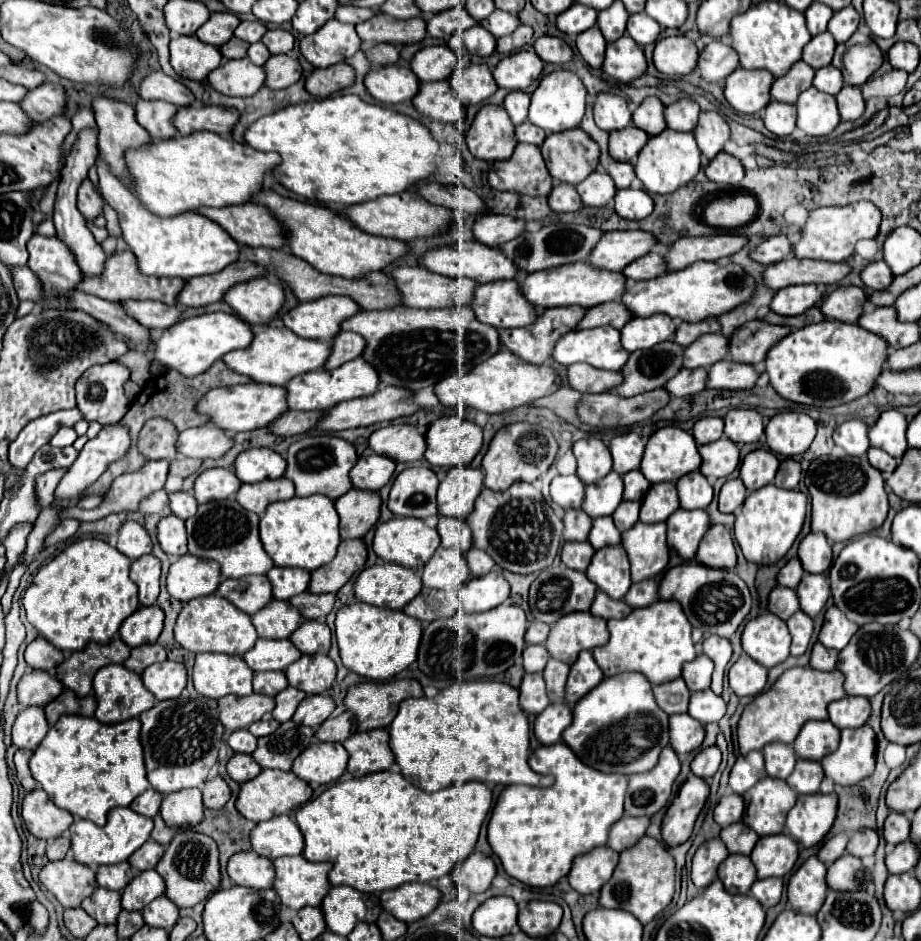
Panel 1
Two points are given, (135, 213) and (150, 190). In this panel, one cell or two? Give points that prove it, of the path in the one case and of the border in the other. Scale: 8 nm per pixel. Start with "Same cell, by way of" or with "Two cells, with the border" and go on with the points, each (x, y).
Two cells, with the border (128, 185), (130, 191), (138, 198), (138, 201), (148, 211), (150, 211), (150, 213), (162, 217), (173, 217), (187, 212), (196, 212)

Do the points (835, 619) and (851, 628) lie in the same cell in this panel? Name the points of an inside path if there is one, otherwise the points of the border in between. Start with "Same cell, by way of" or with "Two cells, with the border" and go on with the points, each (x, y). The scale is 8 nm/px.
Same cell, by way of (841, 629)

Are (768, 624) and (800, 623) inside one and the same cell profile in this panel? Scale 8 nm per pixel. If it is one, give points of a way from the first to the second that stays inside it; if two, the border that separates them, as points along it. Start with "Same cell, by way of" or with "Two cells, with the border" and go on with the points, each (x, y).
Two cells, with the border (786, 622), (786, 625), (788, 626), (788, 631), (791, 635), (791, 647), (789, 648), (790, 655)

